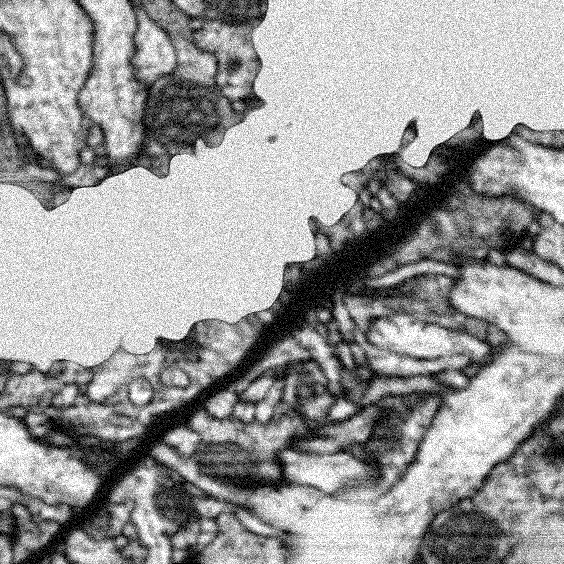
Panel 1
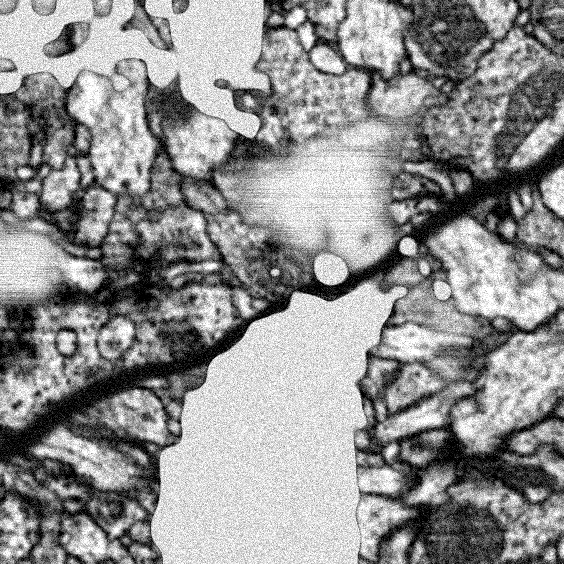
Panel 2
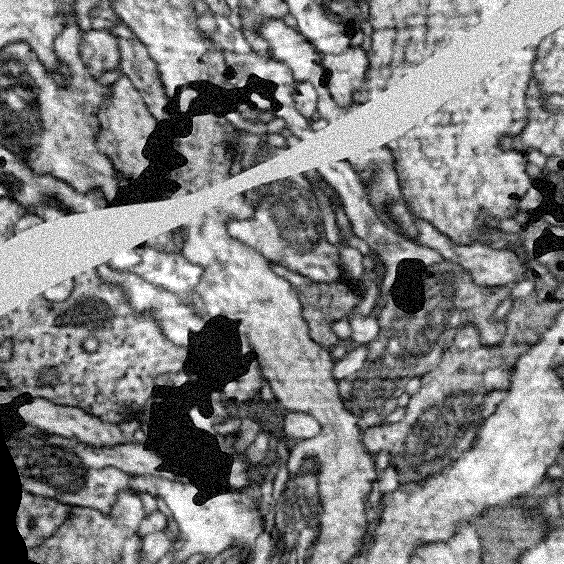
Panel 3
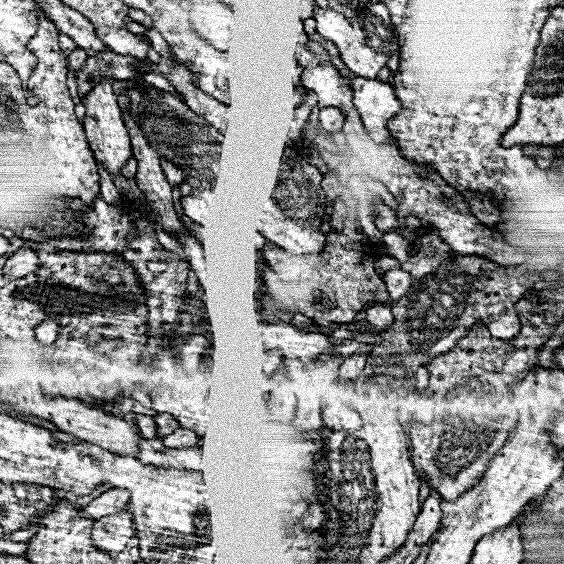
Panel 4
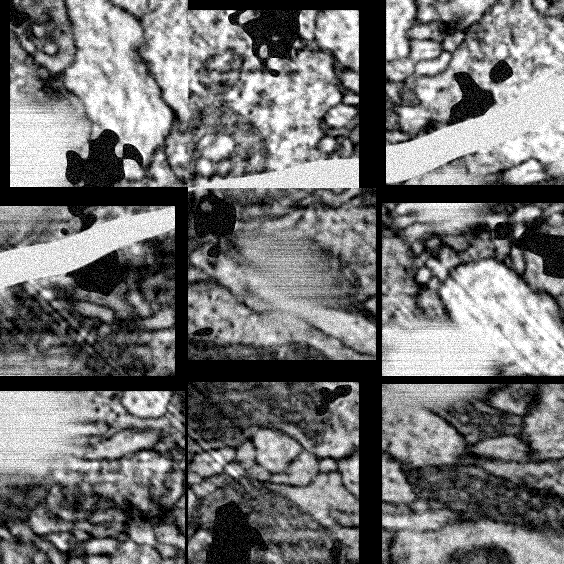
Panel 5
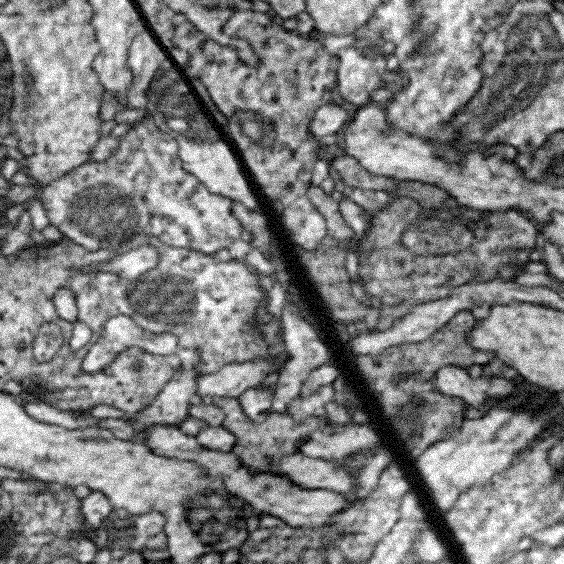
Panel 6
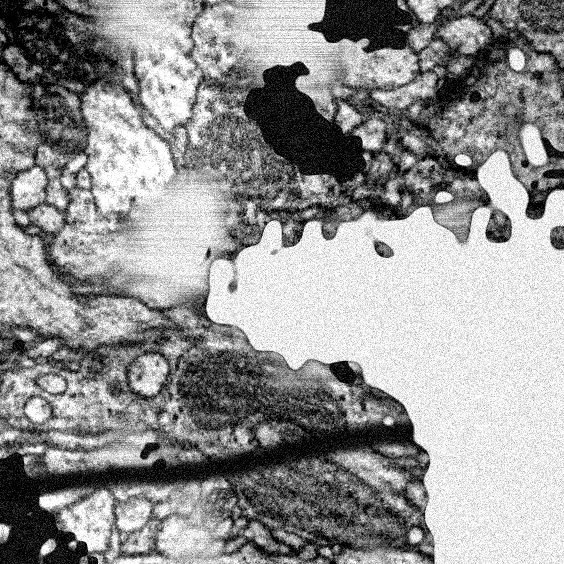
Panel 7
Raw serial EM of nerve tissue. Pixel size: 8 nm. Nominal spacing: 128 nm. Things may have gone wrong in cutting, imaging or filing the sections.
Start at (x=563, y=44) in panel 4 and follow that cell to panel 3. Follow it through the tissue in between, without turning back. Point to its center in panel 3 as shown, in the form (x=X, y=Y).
(x=562, y=134)

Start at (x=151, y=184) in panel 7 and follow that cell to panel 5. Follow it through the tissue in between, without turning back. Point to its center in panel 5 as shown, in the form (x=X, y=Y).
(x=128, y=117)

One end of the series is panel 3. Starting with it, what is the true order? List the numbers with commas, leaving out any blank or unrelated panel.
3, 4, 6, 1, 2, 5, 7

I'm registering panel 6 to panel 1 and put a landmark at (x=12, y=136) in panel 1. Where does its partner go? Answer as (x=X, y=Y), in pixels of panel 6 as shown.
(x=16, y=118)

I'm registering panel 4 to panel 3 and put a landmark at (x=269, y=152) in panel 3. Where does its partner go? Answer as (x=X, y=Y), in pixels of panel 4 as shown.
(x=291, y=161)

